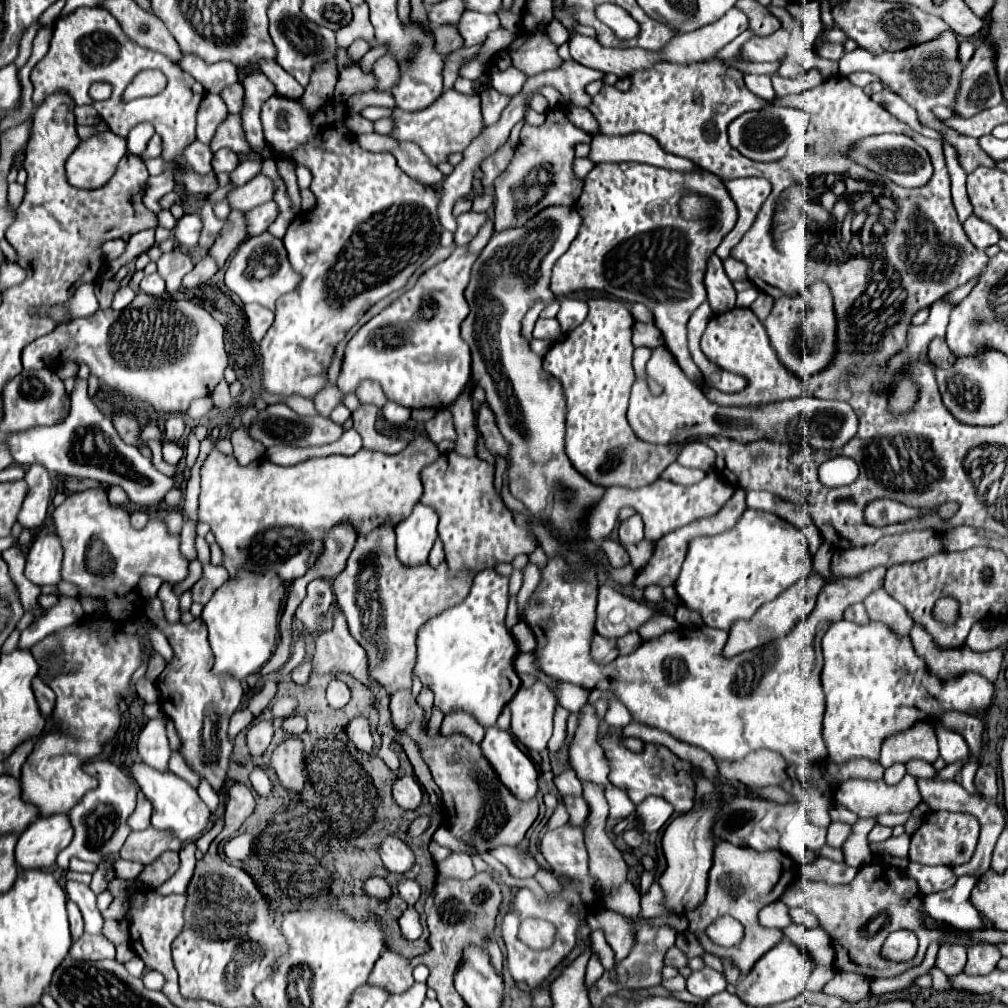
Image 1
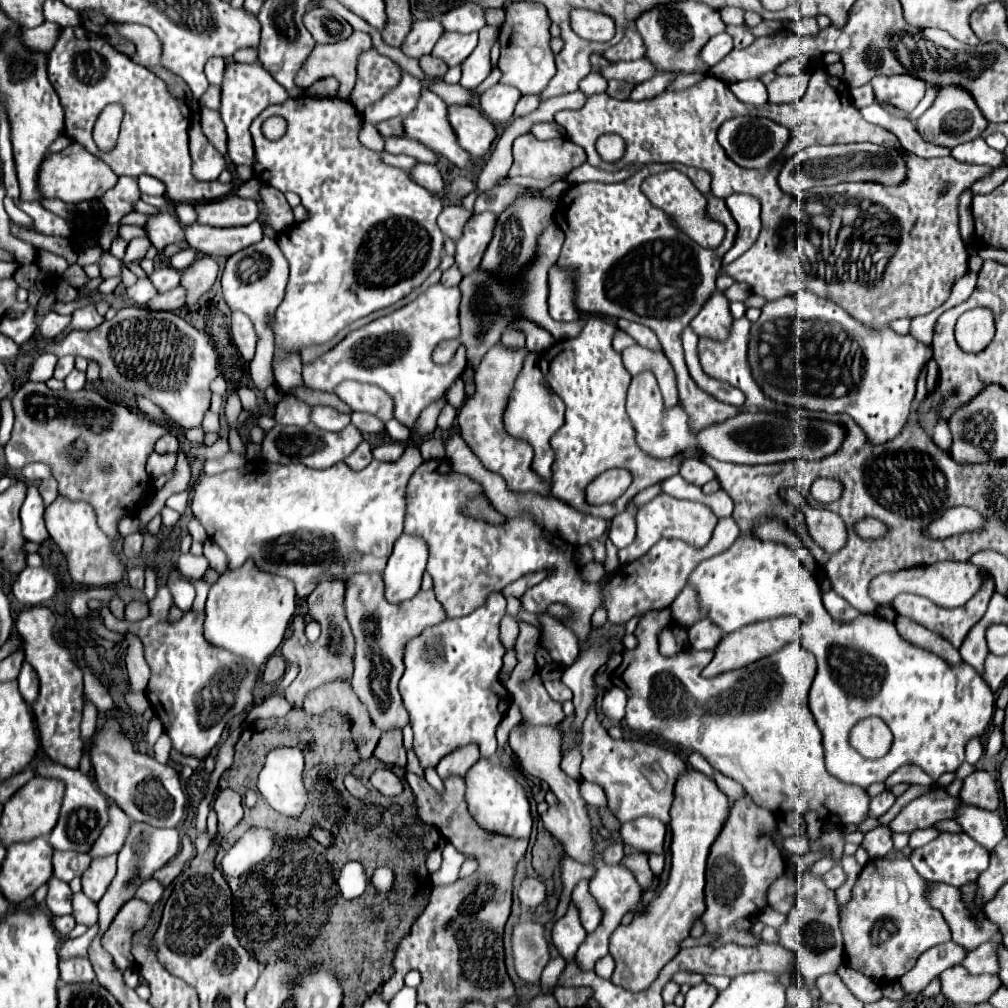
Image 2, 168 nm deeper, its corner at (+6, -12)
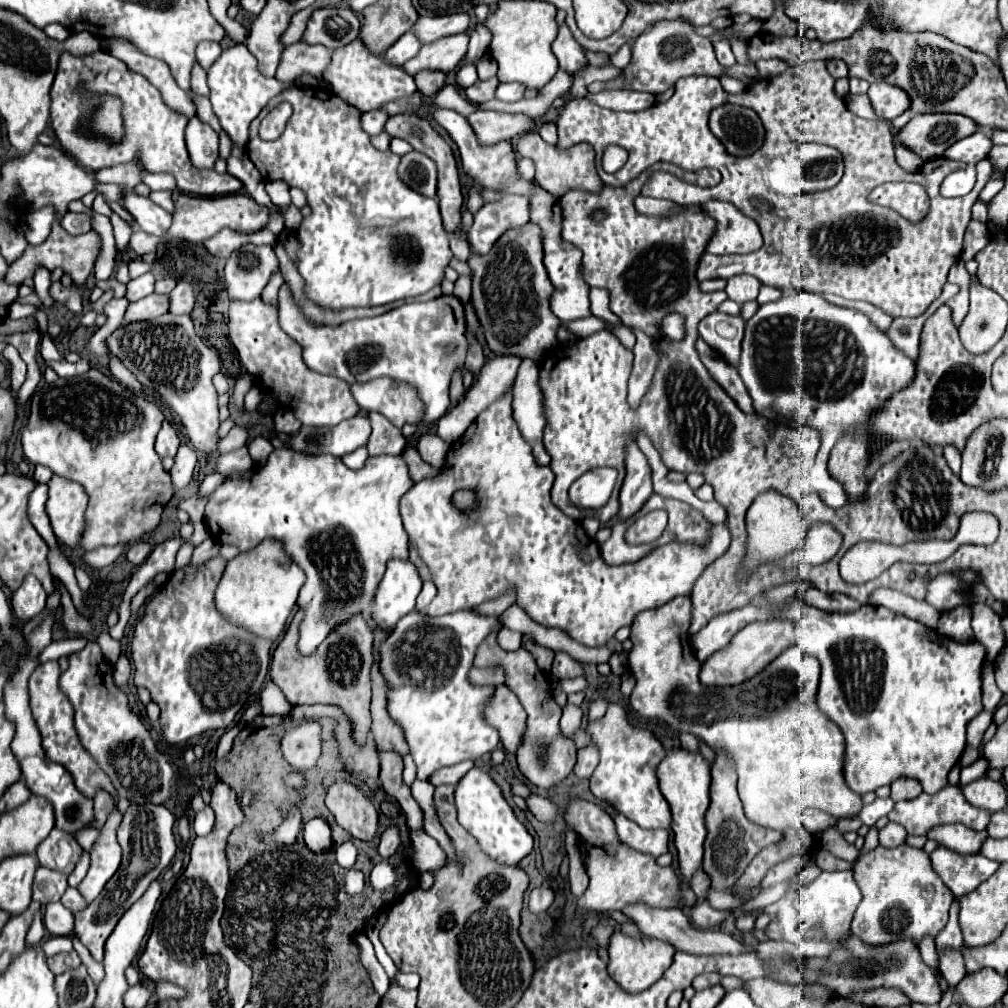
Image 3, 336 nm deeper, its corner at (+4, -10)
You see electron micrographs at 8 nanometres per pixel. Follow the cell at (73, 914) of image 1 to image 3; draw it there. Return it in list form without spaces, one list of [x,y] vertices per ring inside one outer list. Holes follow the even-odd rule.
[[[50,902],[44,912],[44,926],[52,936],[70,936],[74,916],[60,902]]]

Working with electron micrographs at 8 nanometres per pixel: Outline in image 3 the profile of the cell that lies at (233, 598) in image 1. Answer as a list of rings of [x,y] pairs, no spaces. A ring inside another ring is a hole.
[[[262,540],[256,548],[228,562],[216,588],[216,606],[230,622],[242,624],[250,632],[274,642],[284,632],[304,582],[304,570],[286,554],[284,544],[280,540]]]

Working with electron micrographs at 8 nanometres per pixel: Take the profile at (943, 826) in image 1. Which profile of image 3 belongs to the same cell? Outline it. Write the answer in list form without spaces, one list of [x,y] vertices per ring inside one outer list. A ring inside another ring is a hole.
[[[938,848],[932,854],[932,866],[938,876],[946,882],[946,886],[954,892],[954,896],[966,896],[978,884],[988,880],[996,870],[998,862],[988,860],[986,856],[958,856],[948,848]]]

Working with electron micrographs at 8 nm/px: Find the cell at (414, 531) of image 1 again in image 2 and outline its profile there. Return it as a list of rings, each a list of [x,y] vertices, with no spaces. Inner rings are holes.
[[[404,532],[396,540],[394,552],[384,570],[388,602],[404,602],[420,590],[426,560],[428,544],[424,542],[424,538]]]

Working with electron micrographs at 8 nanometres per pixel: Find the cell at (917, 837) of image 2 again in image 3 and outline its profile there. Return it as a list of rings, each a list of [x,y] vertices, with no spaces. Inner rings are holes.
[[[948,824],[948,826],[938,826],[928,832],[928,838],[938,840],[942,846],[950,848],[952,852],[958,852],[962,856],[966,854],[978,854],[984,840],[988,838],[988,832],[976,832],[964,824]]]

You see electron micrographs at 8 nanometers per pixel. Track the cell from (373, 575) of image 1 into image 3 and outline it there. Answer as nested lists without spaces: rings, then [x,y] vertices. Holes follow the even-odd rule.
[[[378,632],[376,634],[376,642],[374,642],[374,668],[372,668],[372,740],[376,744],[378,752],[396,752],[402,758],[408,754],[406,748],[406,738],[402,736],[402,730],[390,720],[388,712],[386,712],[386,682],[382,680],[382,674],[378,672],[378,644],[380,640],[384,640],[388,634],[386,632]]]

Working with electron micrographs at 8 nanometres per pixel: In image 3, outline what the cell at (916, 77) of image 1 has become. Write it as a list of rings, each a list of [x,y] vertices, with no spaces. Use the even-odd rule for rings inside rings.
[[[872,84],[868,88],[868,98],[872,102],[876,116],[886,120],[894,120],[896,116],[900,116],[910,108],[910,100],[906,92],[900,92],[898,86],[890,86],[890,84]]]

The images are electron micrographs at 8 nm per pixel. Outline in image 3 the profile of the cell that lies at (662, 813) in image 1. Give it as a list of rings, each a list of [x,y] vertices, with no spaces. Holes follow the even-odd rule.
[[[618,814],[614,818],[616,822],[616,832],[618,832],[618,838],[638,850],[638,852],[644,852],[644,854],[650,854],[654,858],[658,858],[660,854],[666,854],[668,852],[668,832],[666,830],[646,830],[646,828],[640,828],[636,822],[628,820],[624,814]]]

